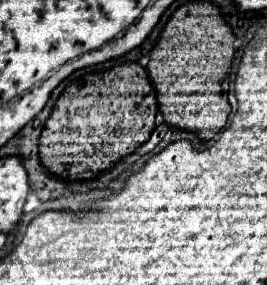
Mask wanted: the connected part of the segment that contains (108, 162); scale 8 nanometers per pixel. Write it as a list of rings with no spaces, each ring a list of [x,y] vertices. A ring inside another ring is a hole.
[[[133,62],[93,74],[87,82],[71,84],[57,98],[39,144],[41,164],[61,180],[93,180],[149,140],[155,116],[157,96],[143,66]]]

